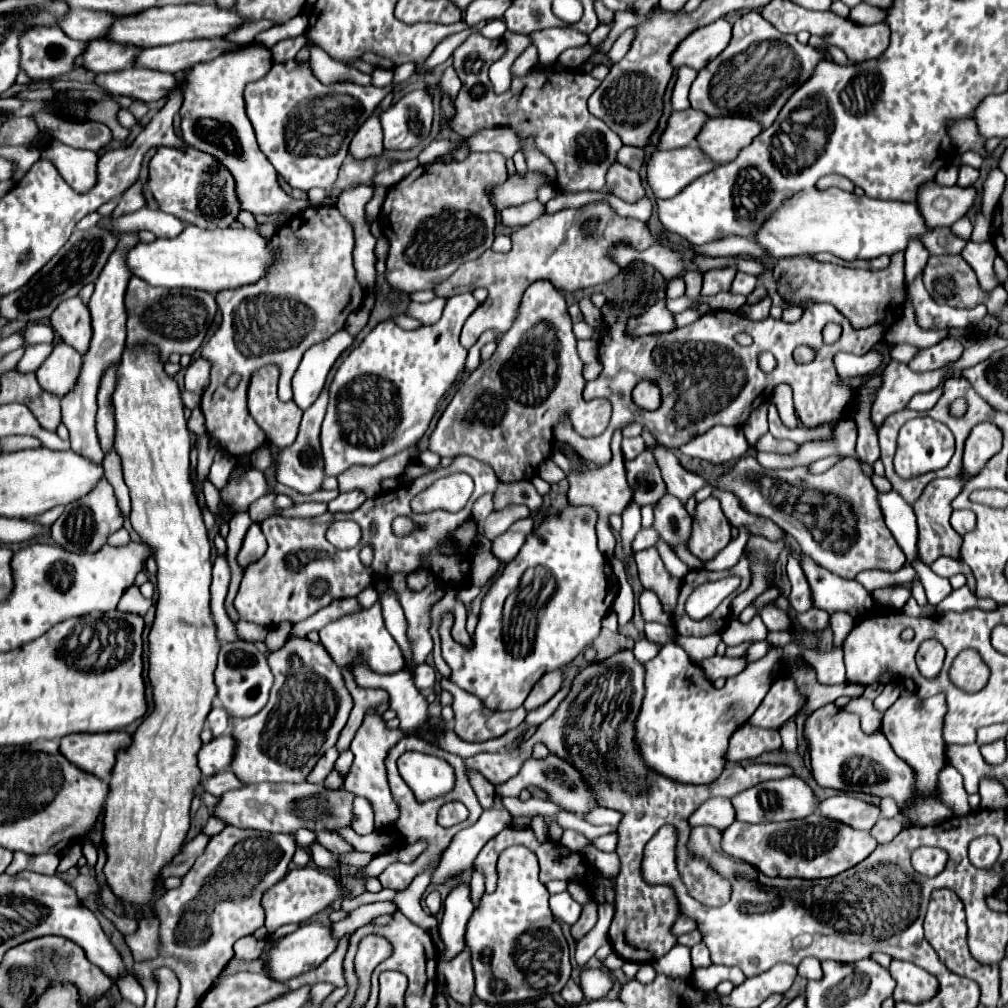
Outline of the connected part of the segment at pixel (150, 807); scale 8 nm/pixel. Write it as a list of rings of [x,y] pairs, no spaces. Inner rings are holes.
[[[153,344],[125,346],[117,364],[117,386],[111,402],[115,408],[115,452],[123,464],[123,478],[131,492],[131,526],[139,538],[151,548],[157,562],[157,612],[149,632],[149,682],[153,688],[153,710],[141,720],[139,728],[131,734],[131,744],[117,752],[117,760],[111,772],[109,796],[105,802],[105,844],[107,862],[105,878],[109,888],[123,900],[143,904],[153,898],[159,870],[169,862],[183,846],[189,830],[189,806],[193,790],[199,786],[199,768],[195,754],[201,748],[201,730],[213,700],[217,698],[217,686],[213,672],[217,666],[217,626],[211,616],[211,544],[207,528],[195,498],[195,488],[189,478],[189,452],[191,432],[183,416],[181,390],[173,376],[169,376],[159,358],[159,348]]]

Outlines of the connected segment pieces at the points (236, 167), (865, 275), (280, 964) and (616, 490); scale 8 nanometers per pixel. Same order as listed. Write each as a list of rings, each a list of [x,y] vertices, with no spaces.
[[[259,42],[239,46],[239,50],[227,50],[211,62],[201,62],[199,66],[193,66],[187,76],[185,102],[179,112],[183,142],[195,146],[197,150],[207,150],[209,154],[215,154],[215,158],[219,158],[219,162],[223,162],[223,166],[233,172],[241,206],[255,216],[271,216],[277,214],[281,208],[291,208],[297,214],[299,210],[307,208],[307,202],[293,200],[281,190],[277,182],[277,172],[259,150],[253,126],[245,112],[243,90],[247,82],[263,78],[263,74],[267,74],[271,66],[271,52]]]
[[[903,252],[893,254],[891,264],[885,270],[843,268],[829,262],[817,262],[813,258],[795,258],[793,276],[783,272],[783,284],[781,284],[781,298],[789,306],[827,302],[835,306],[851,322],[855,330],[869,328],[877,322],[881,322],[885,330],[889,330],[893,326],[893,310],[895,310],[895,322],[901,318],[905,296],[907,290],[905,290],[905,272],[903,272]]]
[[[311,922],[311,924],[303,924],[299,926],[293,934],[287,934],[283,938],[279,938],[275,942],[275,946],[271,946],[261,958],[265,964],[265,974],[271,976],[271,980],[275,982],[287,982],[289,978],[295,978],[303,972],[309,972],[313,968],[317,968],[333,950],[337,948],[337,940],[331,936],[329,926],[321,924],[321,922]]]
[[[615,430],[613,432],[613,440],[611,440],[611,450],[613,450],[613,458],[609,464],[605,464],[603,468],[597,468],[597,470],[591,470],[587,468],[579,458],[577,454],[573,452],[571,446],[563,446],[561,452],[573,460],[573,468],[571,472],[567,474],[567,480],[569,480],[569,504],[571,506],[591,506],[597,510],[599,514],[599,520],[597,520],[597,538],[599,538],[599,550],[611,558],[613,550],[615,550],[615,536],[609,528],[609,516],[611,514],[621,514],[623,508],[631,502],[631,486],[627,486],[627,478],[625,478],[625,460],[623,460],[623,454],[621,454],[621,430]]]

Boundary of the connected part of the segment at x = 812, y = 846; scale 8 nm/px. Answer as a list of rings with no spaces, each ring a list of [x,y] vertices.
[[[815,812],[803,820],[789,822],[733,822],[721,834],[721,848],[729,856],[749,862],[767,876],[799,876],[813,880],[837,876],[853,868],[875,850],[875,840],[867,830],[851,830],[849,826],[839,826],[839,822],[831,822]]]

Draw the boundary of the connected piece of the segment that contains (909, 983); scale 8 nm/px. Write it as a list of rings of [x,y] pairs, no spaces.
[[[891,960],[889,970],[897,982],[893,992],[895,1002],[901,1002],[901,1000],[921,1002],[935,996],[937,980],[931,974],[927,974],[923,968],[915,968],[913,964],[903,960]]]

